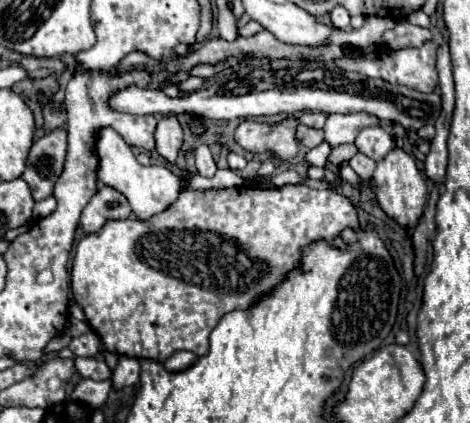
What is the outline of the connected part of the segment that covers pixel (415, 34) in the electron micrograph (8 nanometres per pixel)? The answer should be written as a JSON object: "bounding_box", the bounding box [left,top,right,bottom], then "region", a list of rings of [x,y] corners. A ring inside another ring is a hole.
{"bounding_box":[383,20,431,48],"region":[[[409,20],[397,22],[395,28],[387,30],[385,36],[383,36],[383,42],[389,48],[409,48],[409,46],[417,48],[417,46],[421,46],[427,40],[431,40],[431,32],[427,28],[411,24]]]}

